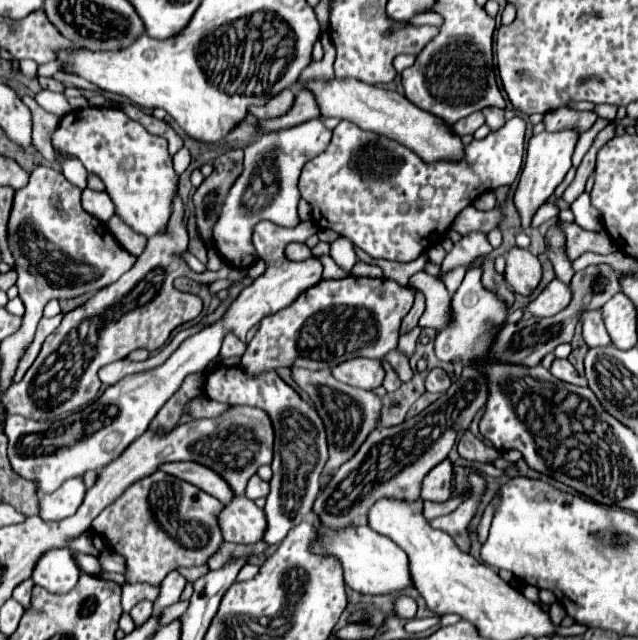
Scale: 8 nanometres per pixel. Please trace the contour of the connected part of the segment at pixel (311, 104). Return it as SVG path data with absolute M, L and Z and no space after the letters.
M302 88L302 90L298 90L296 102L288 114L284 114L276 120L260 120L260 128L268 130L268 132L282 130L282 128L290 128L290 126L296 126L296 124L302 124L302 122L308 122L314 118L322 118L316 96L310 90Z

